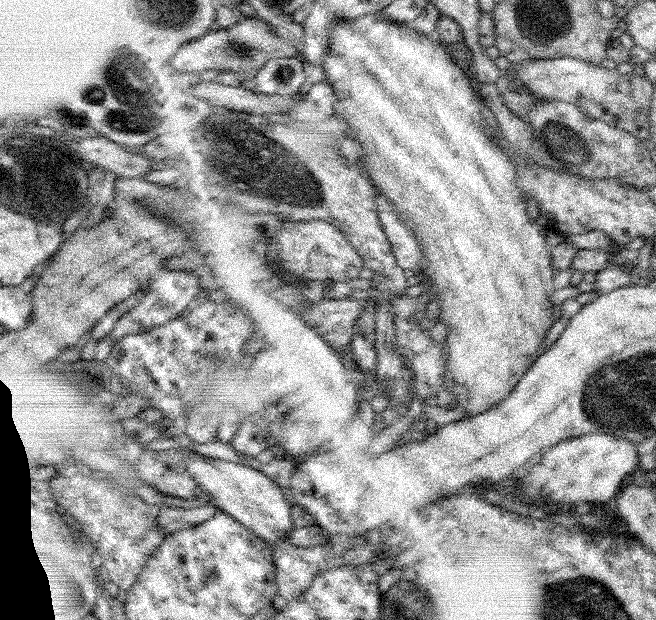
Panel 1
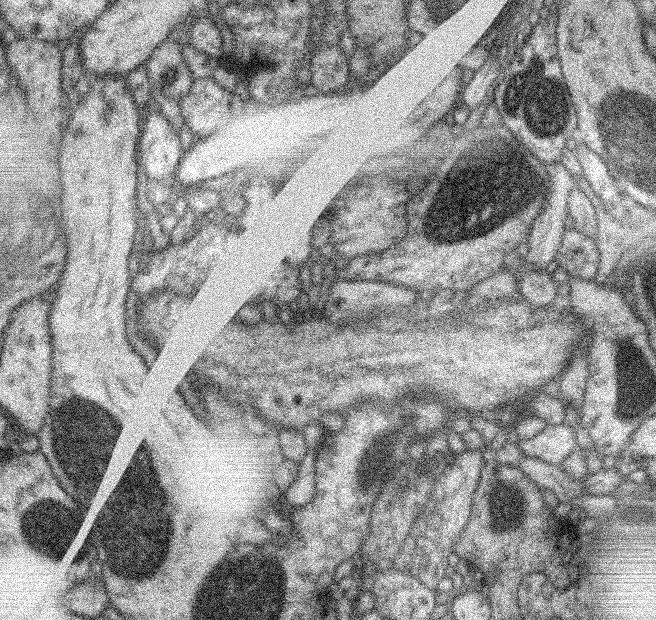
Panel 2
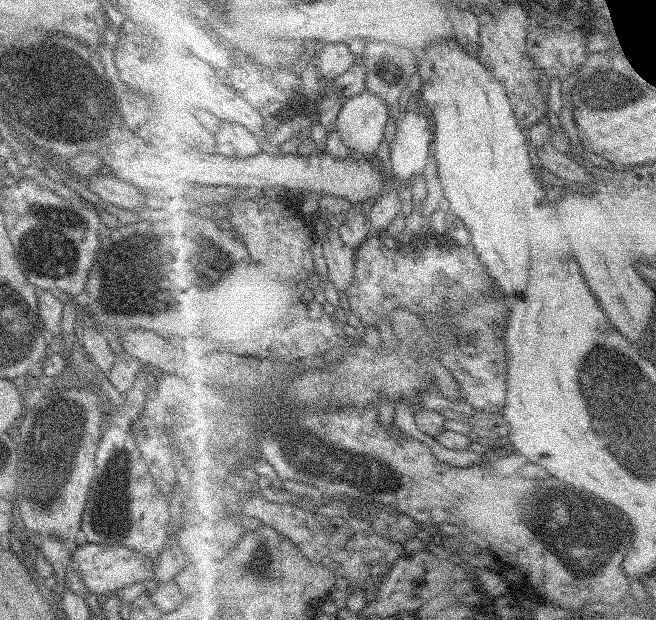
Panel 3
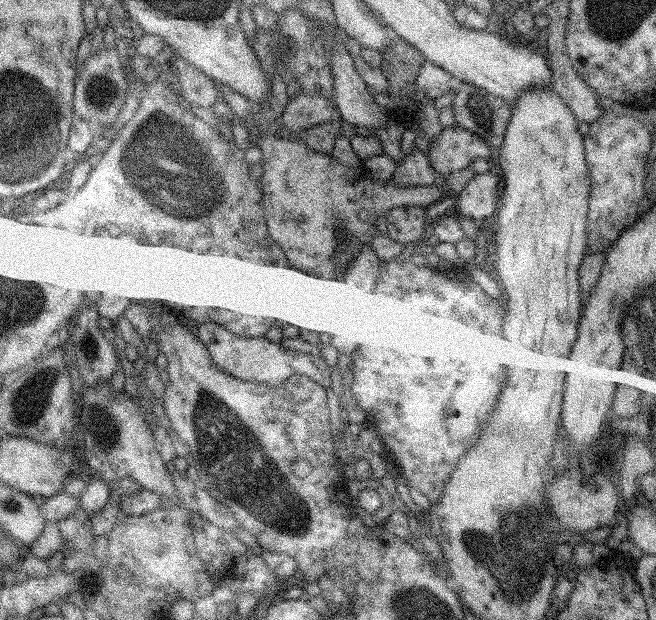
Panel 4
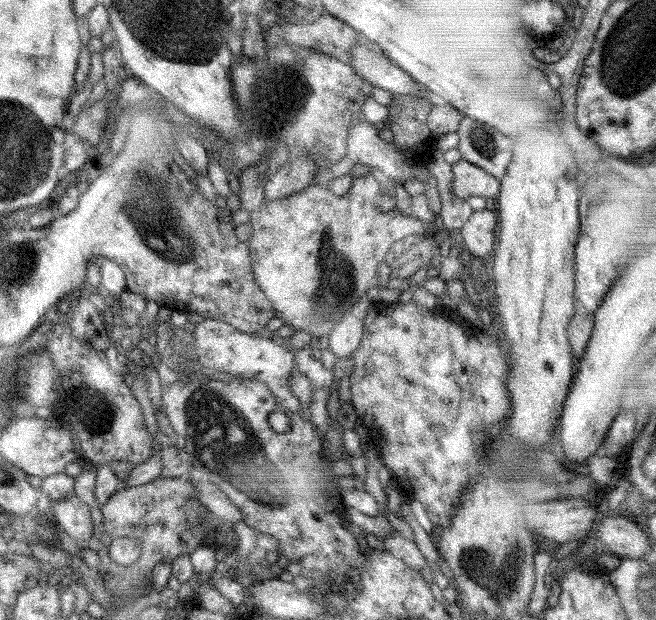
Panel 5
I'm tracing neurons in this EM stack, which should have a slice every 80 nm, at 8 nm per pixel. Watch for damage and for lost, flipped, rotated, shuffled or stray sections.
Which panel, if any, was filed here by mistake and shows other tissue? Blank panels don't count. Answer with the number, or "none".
none

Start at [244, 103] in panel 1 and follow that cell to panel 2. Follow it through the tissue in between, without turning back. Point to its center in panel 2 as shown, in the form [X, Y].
[546, 235]

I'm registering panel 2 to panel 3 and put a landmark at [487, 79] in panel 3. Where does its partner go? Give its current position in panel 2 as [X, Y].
[74, 126]

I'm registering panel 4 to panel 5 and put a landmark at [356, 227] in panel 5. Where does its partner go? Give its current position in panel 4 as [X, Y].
[353, 189]

